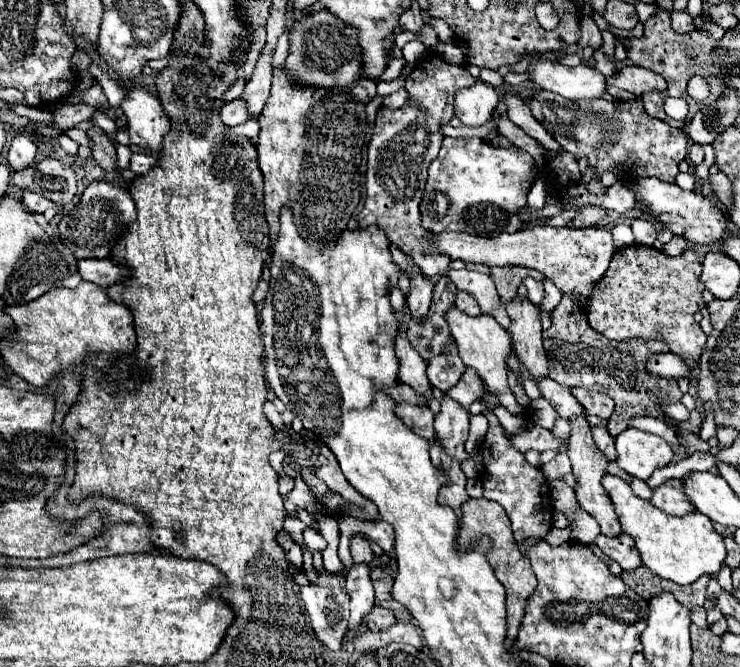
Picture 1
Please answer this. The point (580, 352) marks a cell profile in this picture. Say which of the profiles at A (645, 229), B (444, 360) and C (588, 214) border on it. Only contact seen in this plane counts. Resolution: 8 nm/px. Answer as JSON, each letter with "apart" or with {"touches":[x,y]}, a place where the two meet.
{"A":"apart","B":"apart","C":"apart"}

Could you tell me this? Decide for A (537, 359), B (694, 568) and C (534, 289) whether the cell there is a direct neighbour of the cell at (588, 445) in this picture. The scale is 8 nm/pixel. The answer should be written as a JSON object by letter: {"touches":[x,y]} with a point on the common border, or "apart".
{"A":"apart","B":{"touches":[611,502]},"C":"apart"}

